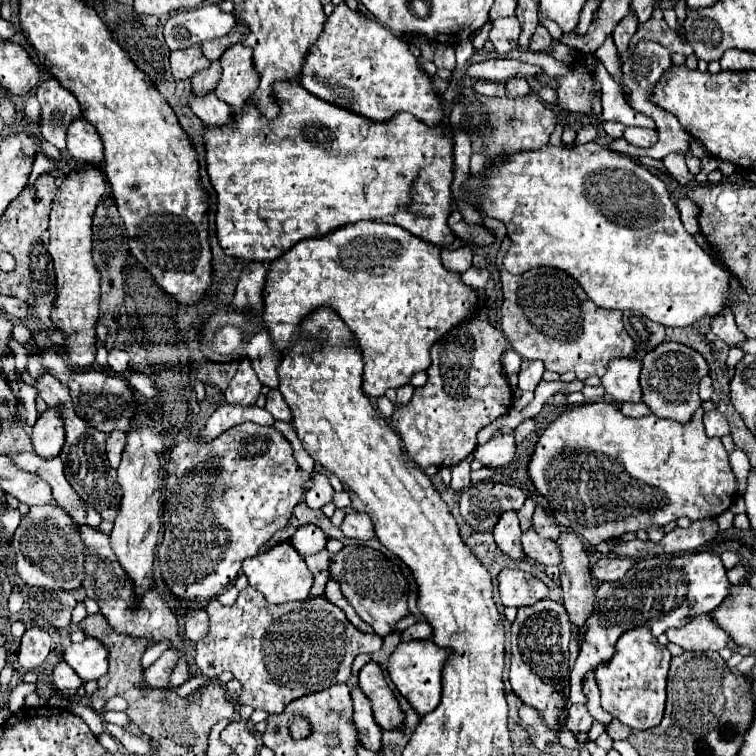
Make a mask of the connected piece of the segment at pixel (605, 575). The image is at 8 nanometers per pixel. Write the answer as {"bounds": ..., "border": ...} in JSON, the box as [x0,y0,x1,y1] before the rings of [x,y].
{"bounds":[592,556,636,582],"border":[[[606,556],[600,558],[594,566],[592,566],[592,578],[596,578],[598,582],[616,582],[620,580],[636,562],[632,558],[622,558],[622,556]]]}

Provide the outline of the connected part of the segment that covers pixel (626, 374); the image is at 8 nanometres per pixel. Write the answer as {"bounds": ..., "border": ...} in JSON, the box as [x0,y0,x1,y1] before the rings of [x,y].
{"bounds":[602,358,642,402],"border":[[[614,358],[608,372],[602,376],[606,394],[616,402],[642,402],[640,392],[640,362],[636,358]]]}

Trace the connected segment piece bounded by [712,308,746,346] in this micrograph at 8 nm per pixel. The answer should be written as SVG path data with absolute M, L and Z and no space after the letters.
M728 308L722 314L718 314L716 318L712 318L712 332L718 338L722 338L728 346L740 346L746 340L746 336L738 330L738 326L734 322L732 310L728 310Z

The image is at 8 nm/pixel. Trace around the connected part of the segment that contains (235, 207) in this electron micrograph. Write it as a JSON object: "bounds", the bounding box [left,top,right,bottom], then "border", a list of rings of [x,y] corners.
{"bounds":[204,82,454,262],"border":[[[276,82],[274,94],[280,104],[276,120],[264,120],[252,104],[246,104],[234,114],[234,128],[208,128],[204,134],[208,148],[208,174],[218,192],[216,232],[220,246],[228,256],[272,262],[304,238],[324,236],[338,226],[360,220],[398,224],[436,246],[454,242],[446,218],[422,216],[410,210],[416,180],[420,178],[422,168],[430,162],[440,162],[440,166],[444,162],[444,174],[438,174],[436,178],[444,178],[446,202],[450,202],[448,188],[454,178],[454,132],[448,126],[426,126],[422,120],[404,112],[386,122],[370,122],[366,116],[312,96],[306,88],[294,82]]]}

